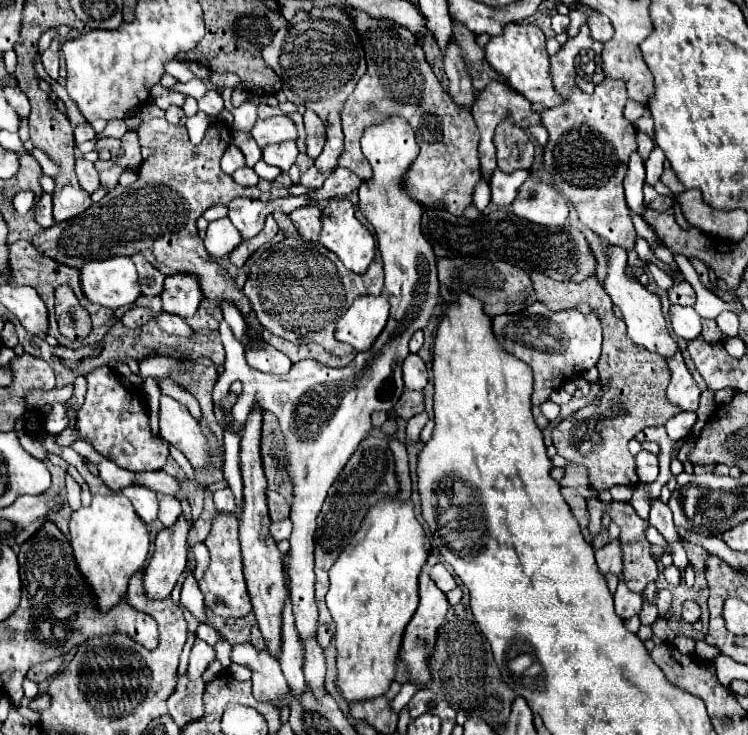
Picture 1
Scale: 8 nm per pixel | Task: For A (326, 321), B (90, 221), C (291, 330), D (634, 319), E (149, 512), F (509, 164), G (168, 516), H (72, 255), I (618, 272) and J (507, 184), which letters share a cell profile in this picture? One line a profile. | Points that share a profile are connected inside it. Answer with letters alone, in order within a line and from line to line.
A C
B H
D I
E
F
G
J

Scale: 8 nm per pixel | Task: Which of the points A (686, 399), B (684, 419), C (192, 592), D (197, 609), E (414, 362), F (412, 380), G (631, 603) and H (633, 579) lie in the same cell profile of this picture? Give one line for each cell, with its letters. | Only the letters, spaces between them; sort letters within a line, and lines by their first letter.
A
B
C D
E F
G
H

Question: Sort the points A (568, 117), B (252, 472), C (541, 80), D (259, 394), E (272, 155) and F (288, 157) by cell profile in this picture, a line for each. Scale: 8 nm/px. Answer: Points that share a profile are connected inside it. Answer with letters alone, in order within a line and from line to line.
A
B
C
D
E F

